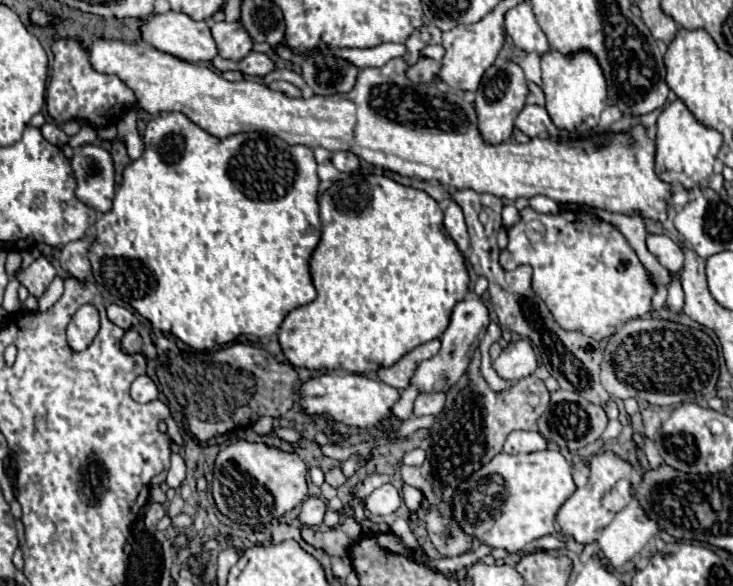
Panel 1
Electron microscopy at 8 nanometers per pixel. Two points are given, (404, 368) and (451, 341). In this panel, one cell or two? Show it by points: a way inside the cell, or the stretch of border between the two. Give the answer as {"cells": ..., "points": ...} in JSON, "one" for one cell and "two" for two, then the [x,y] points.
{"cells":"two","points":[[399,391],[408,386],[409,379],[424,360],[429,360],[440,351],[440,339]]}

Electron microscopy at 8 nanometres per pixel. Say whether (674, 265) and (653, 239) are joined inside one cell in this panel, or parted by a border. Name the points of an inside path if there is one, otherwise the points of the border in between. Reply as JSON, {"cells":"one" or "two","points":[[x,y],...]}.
{"cells":"one","points":[[668,250]]}

